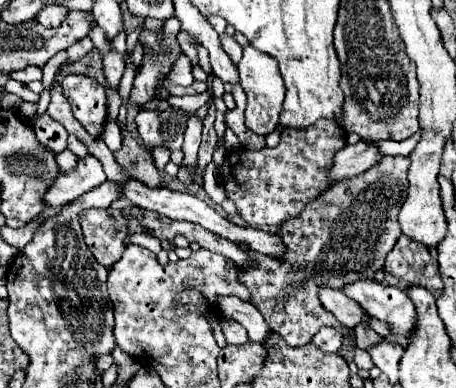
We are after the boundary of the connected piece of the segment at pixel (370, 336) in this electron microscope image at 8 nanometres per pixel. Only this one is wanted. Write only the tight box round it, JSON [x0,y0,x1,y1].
[354,322,382,352]

